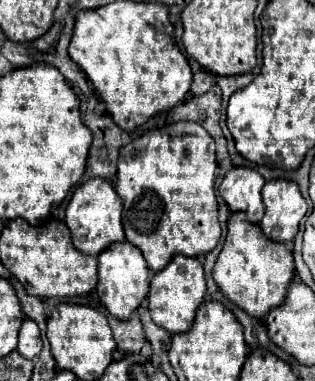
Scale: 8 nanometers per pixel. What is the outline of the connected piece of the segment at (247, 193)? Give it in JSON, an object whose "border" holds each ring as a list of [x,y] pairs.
{"border":[[[234,166],[224,176],[218,190],[232,212],[242,210],[248,220],[258,224],[264,216],[264,204],[262,204],[262,194],[260,194],[264,182],[266,180],[256,170]]]}

